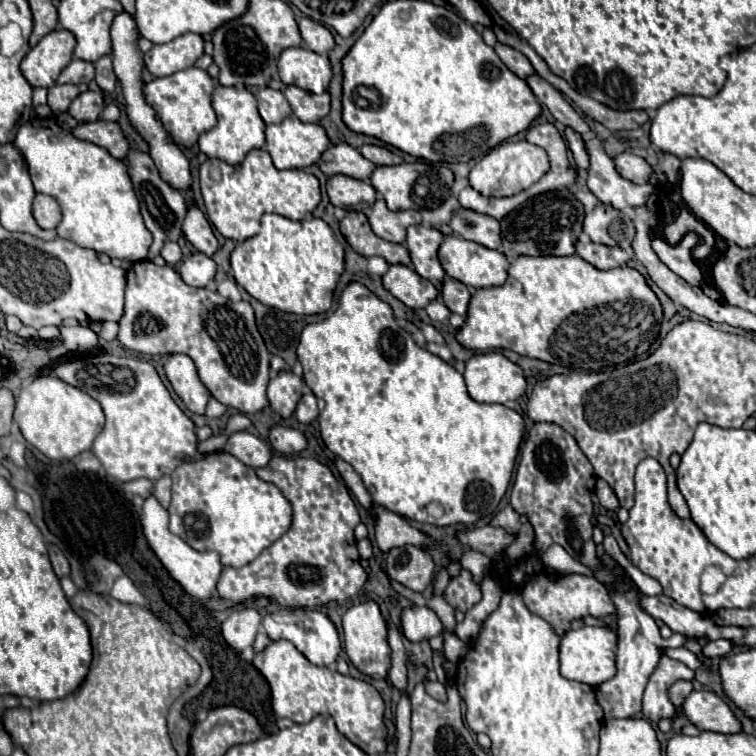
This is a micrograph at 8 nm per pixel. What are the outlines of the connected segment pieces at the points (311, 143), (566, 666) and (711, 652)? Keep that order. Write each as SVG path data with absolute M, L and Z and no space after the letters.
M288 116L280 124L266 126L266 150L278 170L306 168L330 146L320 124L304 124Z
M582 626L578 630L570 630L564 634L560 644L560 672L562 676L584 682L590 686L598 686L610 678L614 678L616 672L616 642L618 636L610 628L598 628L598 626Z
M714 640L714 642L708 642L702 648L702 654L706 658L722 658L722 656L726 656L732 650L734 650L734 644L730 644L728 640Z

